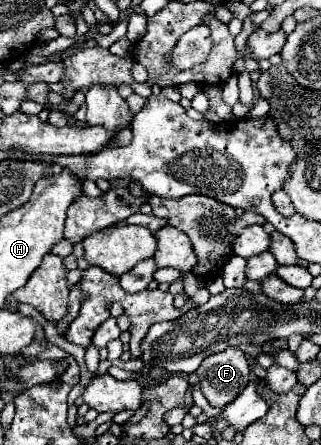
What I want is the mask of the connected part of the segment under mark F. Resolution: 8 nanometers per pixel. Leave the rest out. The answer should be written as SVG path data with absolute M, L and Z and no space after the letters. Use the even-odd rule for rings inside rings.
M229 347L209 355L197 369L199 385L213 407L229 405L249 383L249 361L243 351Z

